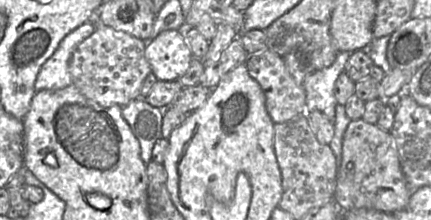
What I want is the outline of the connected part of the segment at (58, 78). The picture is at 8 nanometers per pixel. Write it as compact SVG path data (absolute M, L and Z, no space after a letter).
M85 22L60 42L51 57L41 66L35 81L35 91L59 90L72 84L69 62L75 48L95 30L96 25Z

